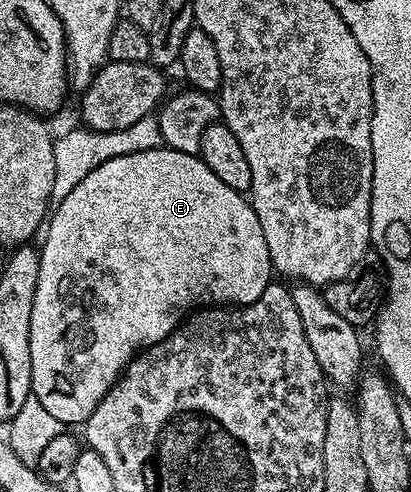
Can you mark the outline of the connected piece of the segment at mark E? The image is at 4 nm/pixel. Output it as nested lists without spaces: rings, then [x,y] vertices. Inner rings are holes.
[[[159,147],[157,149],[149,149],[148,151],[136,151],[136,155],[120,155],[116,159],[108,159],[108,163],[100,163],[100,167],[96,167],[96,171],[91,171],[88,175],[84,175],[81,183],[76,183],[76,187],[72,187],[72,191],[68,191],[64,203],[53,206],[52,212],[48,217],[50,226],[48,227],[48,239],[44,239],[44,243],[40,246],[40,279],[36,279],[36,299],[32,303],[32,323],[30,324],[30,350],[32,351],[32,387],[31,394],[36,399],[40,399],[40,404],[45,407],[52,415],[52,419],[56,419],[63,427],[70,425],[81,426],[92,415],[92,411],[96,411],[96,407],[100,403],[100,399],[104,399],[104,395],[108,395],[108,391],[118,380],[119,375],[125,371],[127,365],[134,360],[135,356],[144,349],[151,349],[156,343],[160,343],[170,334],[173,329],[177,329],[182,324],[184,318],[203,308],[203,307],[237,307],[240,305],[251,305],[256,303],[256,299],[260,299],[260,295],[264,295],[264,291],[272,283],[272,266],[270,264],[270,256],[268,255],[268,243],[264,240],[264,231],[260,227],[260,219],[256,219],[256,211],[254,206],[243,194],[238,193],[232,187],[228,187],[228,183],[224,183],[220,178],[208,168],[208,163],[204,163],[201,156],[196,153],[185,153],[184,151],[176,151],[175,149],[167,149]]]

